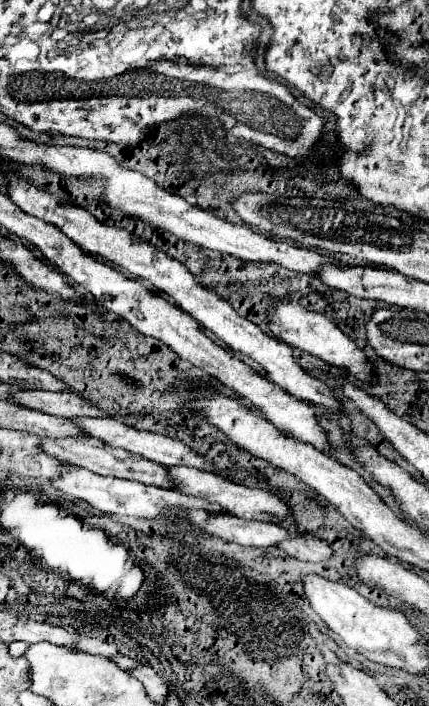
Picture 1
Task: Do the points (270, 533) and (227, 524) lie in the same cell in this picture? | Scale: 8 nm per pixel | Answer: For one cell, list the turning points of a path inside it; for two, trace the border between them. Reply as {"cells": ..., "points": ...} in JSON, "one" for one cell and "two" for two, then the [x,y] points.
{"cells":"one","points":[[264,537]]}

